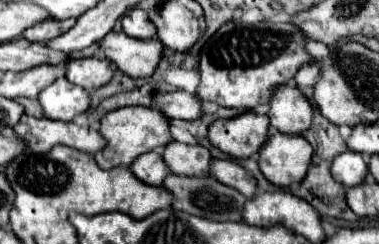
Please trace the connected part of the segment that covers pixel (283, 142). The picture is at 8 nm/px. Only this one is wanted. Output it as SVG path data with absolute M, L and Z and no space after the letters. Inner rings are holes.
M274 131L258 153L258 165L264 177L276 187L288 187L306 177L312 147L302 135L282 135Z

